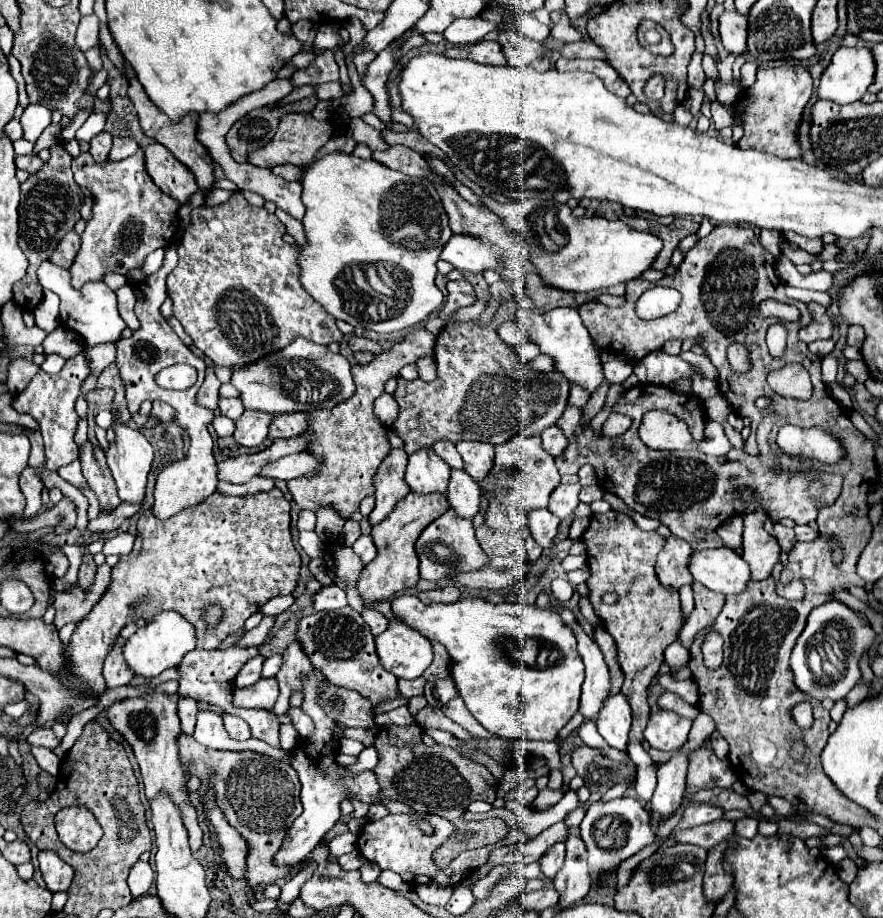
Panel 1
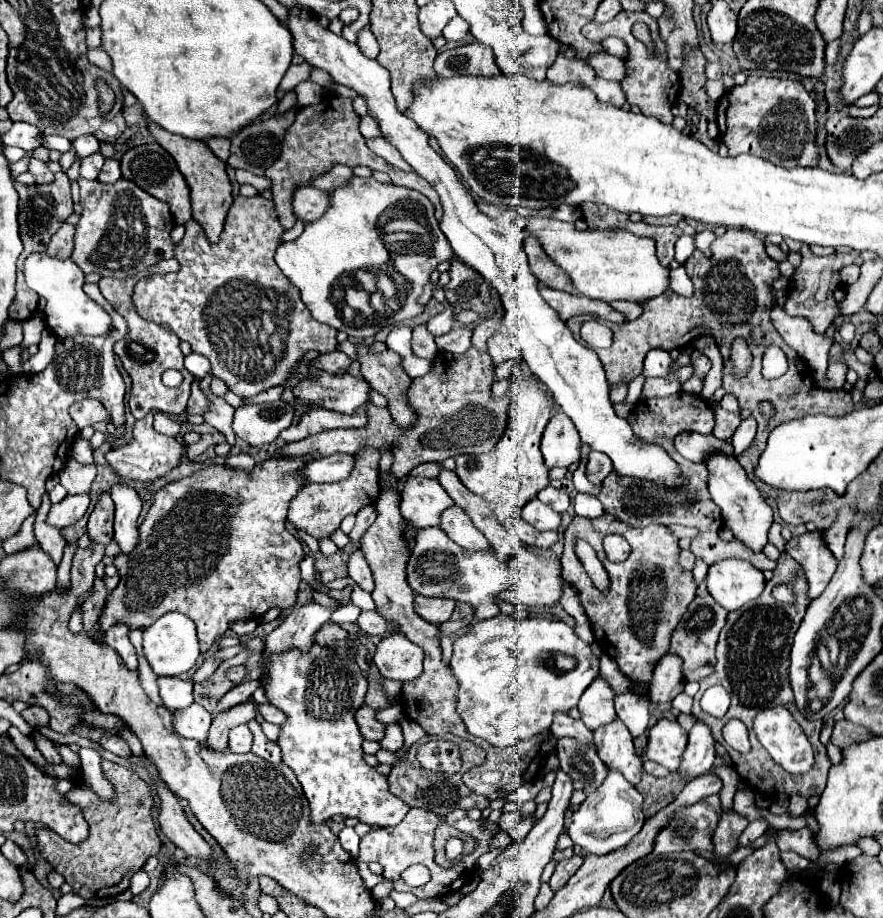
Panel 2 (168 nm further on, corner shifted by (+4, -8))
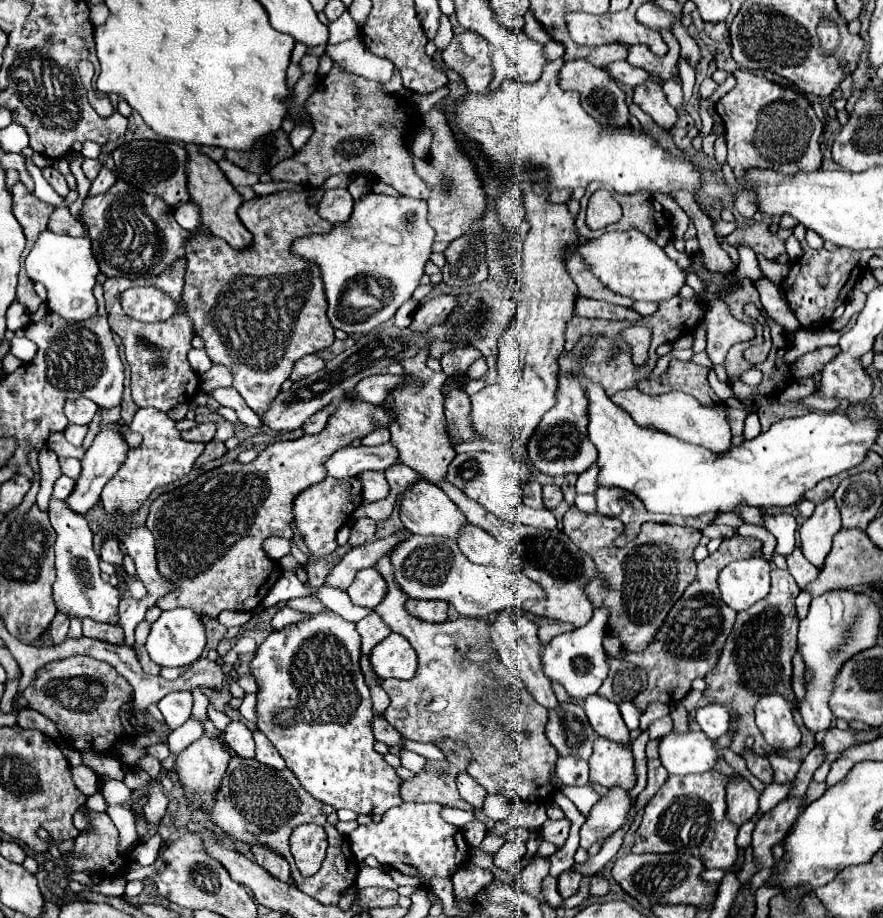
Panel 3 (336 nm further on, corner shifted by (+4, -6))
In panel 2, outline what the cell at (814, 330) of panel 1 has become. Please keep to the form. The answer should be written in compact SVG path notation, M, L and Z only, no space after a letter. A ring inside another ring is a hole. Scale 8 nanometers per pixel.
M785 238L789 250L799 252L803 256L803 262L797 266L791 282L789 282L789 296L785 302L785 312L791 316L803 316L811 322L813 330L817 330L817 334L825 334L825 330L831 326L831 322L839 316L839 310L835 308L835 298L833 298L833 290L839 286L837 280L837 270L843 268L845 264L851 264L857 256L857 252L849 252L849 254L831 254L831 256L815 256L811 252L811 248L803 242L795 242L791 238Z

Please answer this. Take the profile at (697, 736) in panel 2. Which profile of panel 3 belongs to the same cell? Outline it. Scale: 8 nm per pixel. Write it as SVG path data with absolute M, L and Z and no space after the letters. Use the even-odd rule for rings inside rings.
M709 704L697 710L697 722L711 740L717 740L729 730L729 712L721 704Z

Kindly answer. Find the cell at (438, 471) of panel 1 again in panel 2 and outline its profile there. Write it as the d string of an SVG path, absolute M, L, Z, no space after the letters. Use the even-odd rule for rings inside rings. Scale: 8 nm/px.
M409 476L401 492L401 514L417 530L427 526L439 526L439 516L449 508L453 500L437 478Z

